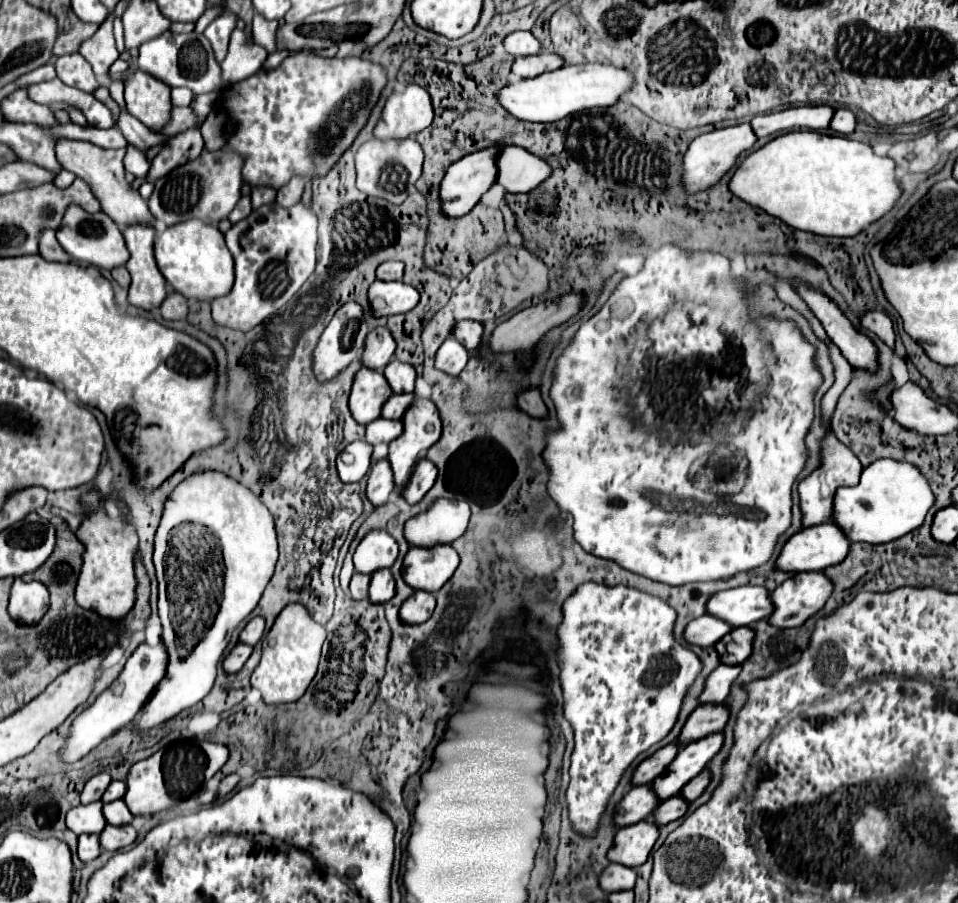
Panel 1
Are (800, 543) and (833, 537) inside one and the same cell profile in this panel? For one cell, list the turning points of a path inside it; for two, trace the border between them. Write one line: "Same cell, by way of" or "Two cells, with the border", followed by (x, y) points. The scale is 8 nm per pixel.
Same cell, by way of (811, 551)

